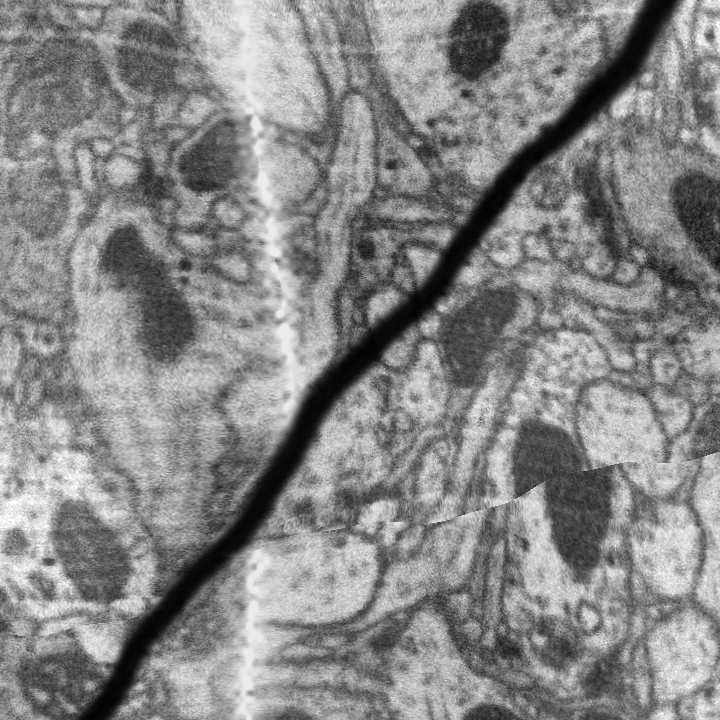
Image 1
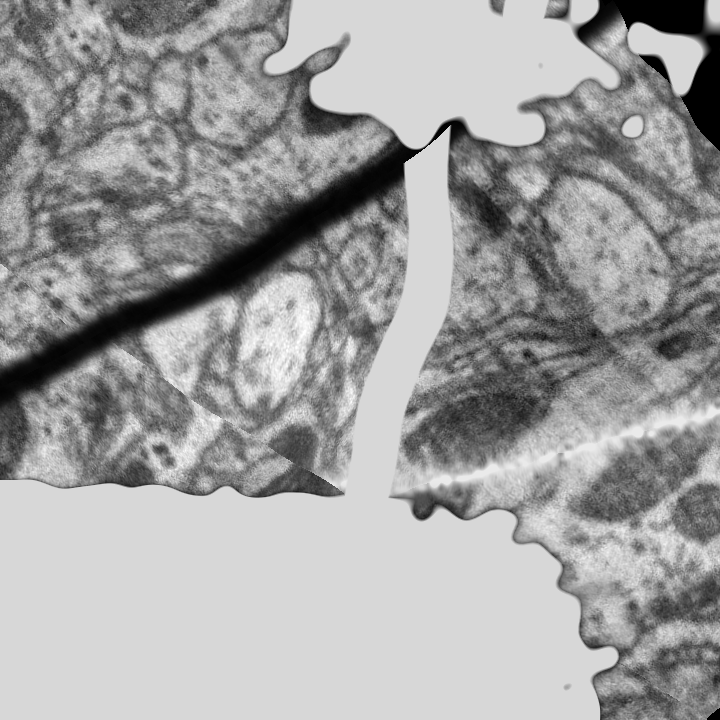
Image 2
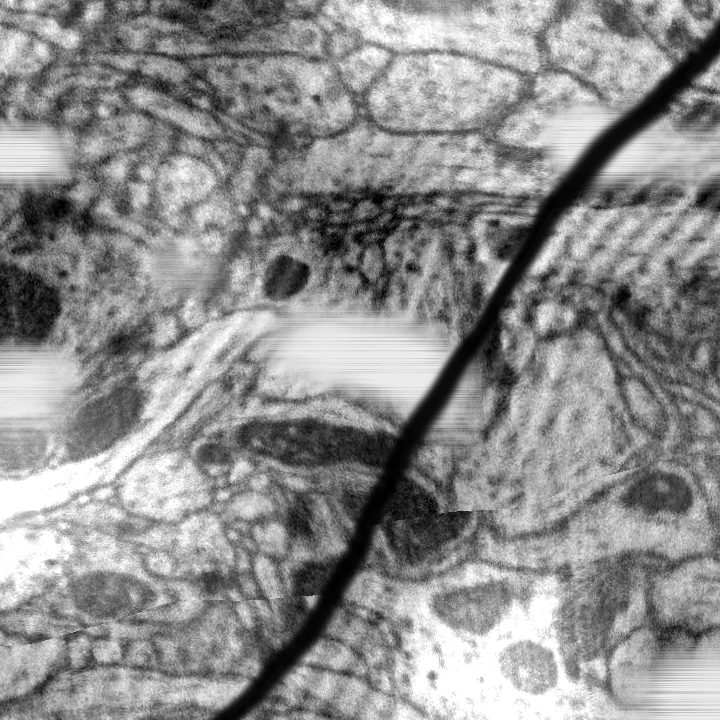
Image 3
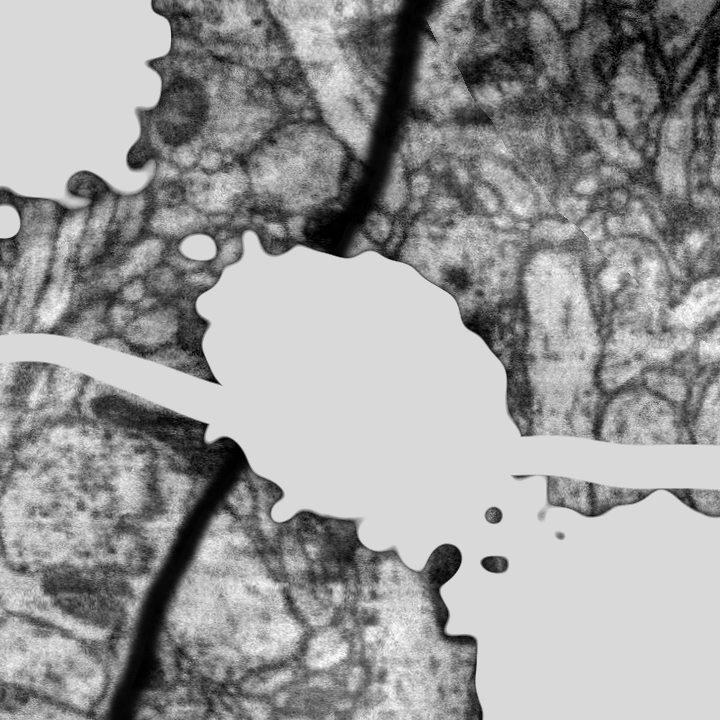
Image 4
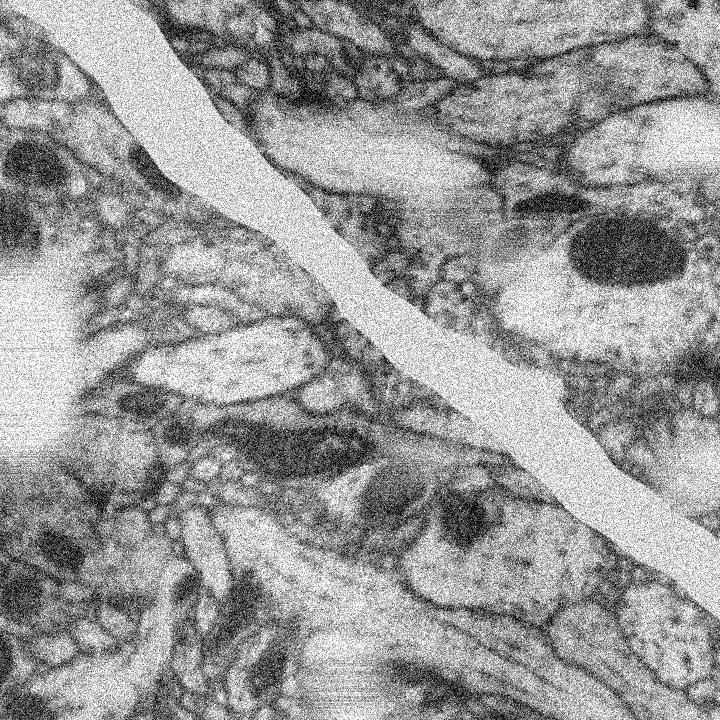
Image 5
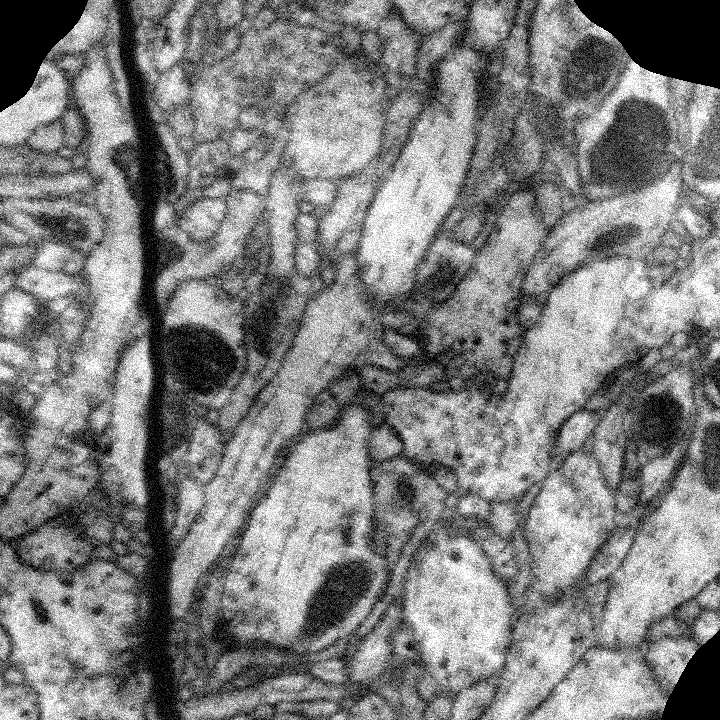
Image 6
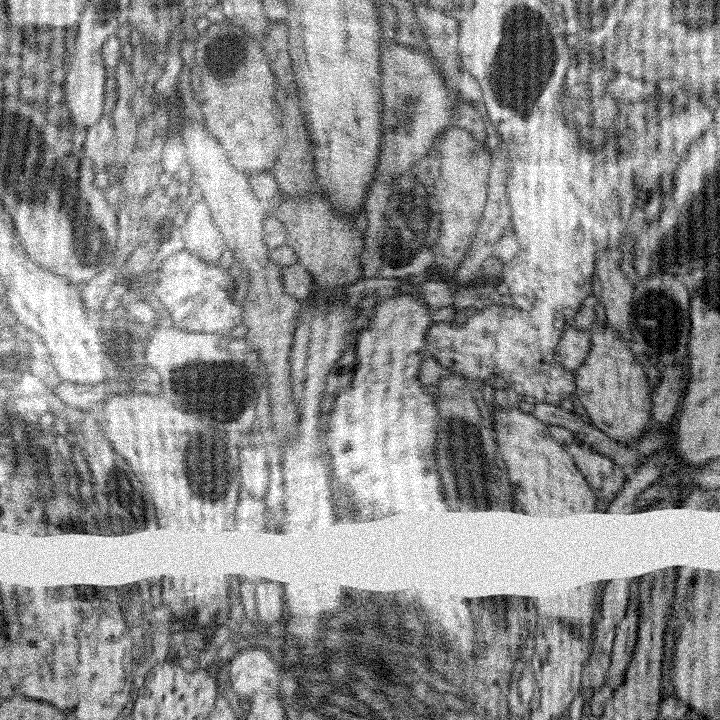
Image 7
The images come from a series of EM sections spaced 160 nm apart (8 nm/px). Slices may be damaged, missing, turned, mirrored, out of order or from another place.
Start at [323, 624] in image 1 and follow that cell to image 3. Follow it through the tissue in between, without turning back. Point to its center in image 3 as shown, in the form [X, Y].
[566, 430]

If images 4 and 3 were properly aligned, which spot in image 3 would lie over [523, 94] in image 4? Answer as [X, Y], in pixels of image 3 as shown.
[112, 203]

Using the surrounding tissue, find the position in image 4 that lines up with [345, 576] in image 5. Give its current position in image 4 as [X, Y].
[192, 451]

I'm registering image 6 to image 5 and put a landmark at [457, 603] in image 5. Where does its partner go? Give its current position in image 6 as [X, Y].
[125, 390]

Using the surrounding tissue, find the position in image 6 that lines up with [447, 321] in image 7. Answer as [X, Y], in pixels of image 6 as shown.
[420, 397]

